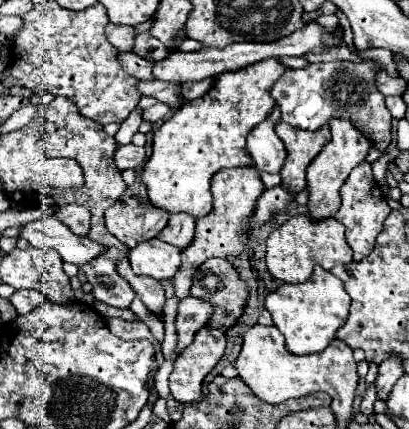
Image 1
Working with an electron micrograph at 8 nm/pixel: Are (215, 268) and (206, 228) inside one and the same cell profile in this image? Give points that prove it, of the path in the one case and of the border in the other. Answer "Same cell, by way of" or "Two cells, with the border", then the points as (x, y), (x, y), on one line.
Two cells, with the border (190, 294), (192, 278), (194, 278), (197, 267), (200, 267), (210, 258), (231, 259)

